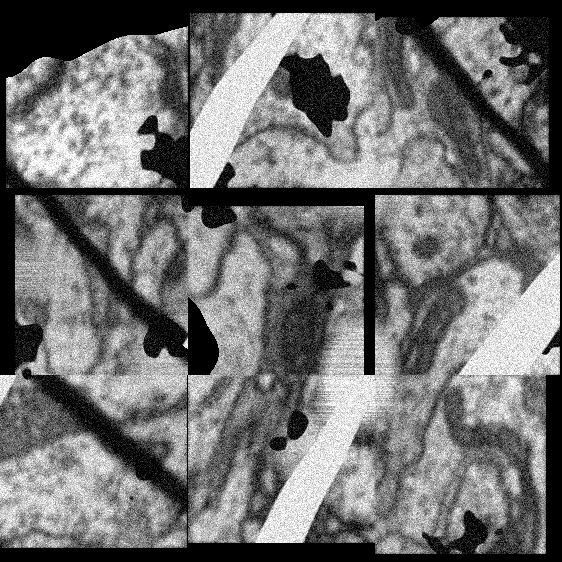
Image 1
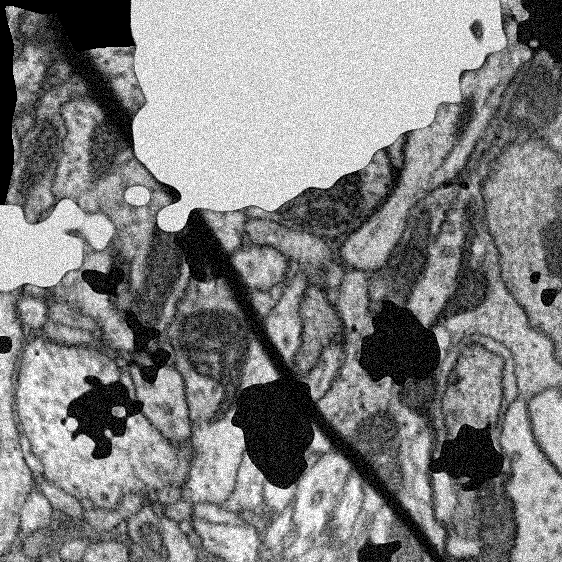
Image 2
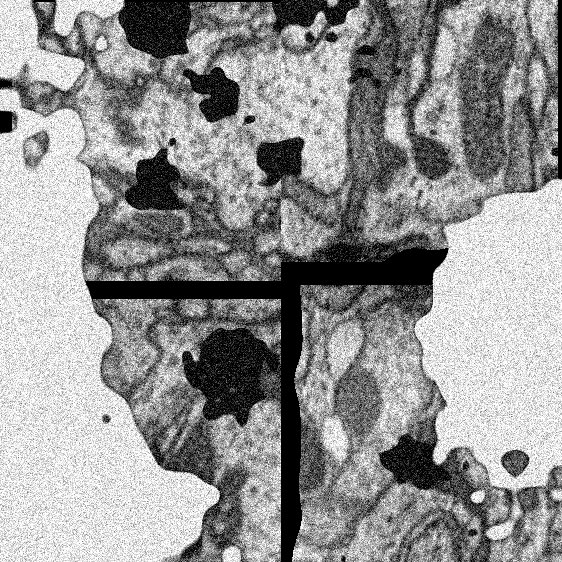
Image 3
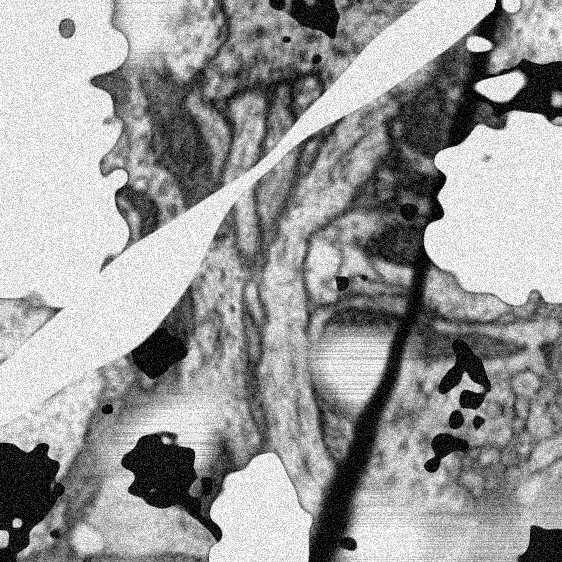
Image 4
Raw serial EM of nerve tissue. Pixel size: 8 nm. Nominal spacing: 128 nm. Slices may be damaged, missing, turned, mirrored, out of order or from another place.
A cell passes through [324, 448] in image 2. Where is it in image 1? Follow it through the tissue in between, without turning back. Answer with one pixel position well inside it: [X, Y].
[281, 179]

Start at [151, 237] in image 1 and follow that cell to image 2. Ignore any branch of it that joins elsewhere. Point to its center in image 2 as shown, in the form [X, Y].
[232, 356]

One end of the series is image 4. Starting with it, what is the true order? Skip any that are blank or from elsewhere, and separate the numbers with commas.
4, 1, 3, 2

